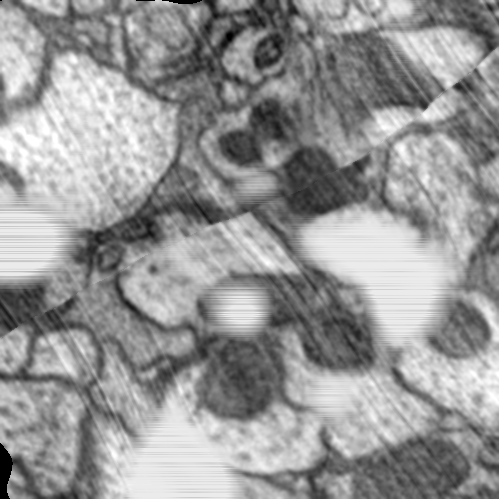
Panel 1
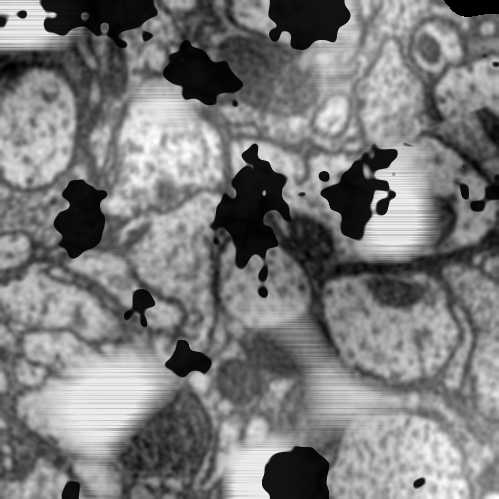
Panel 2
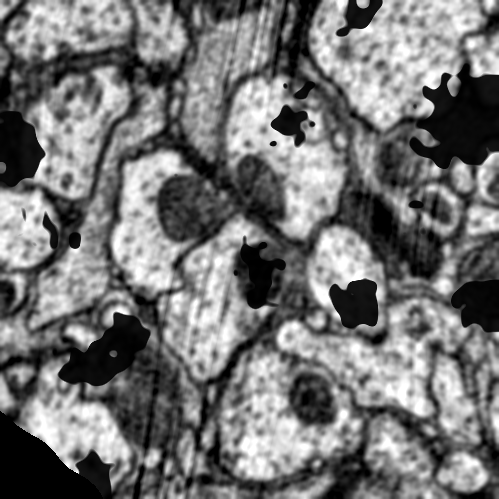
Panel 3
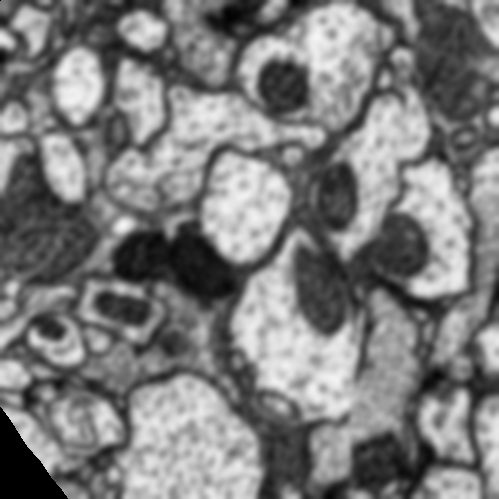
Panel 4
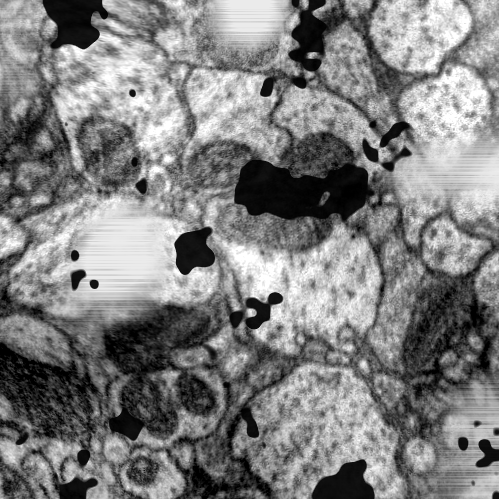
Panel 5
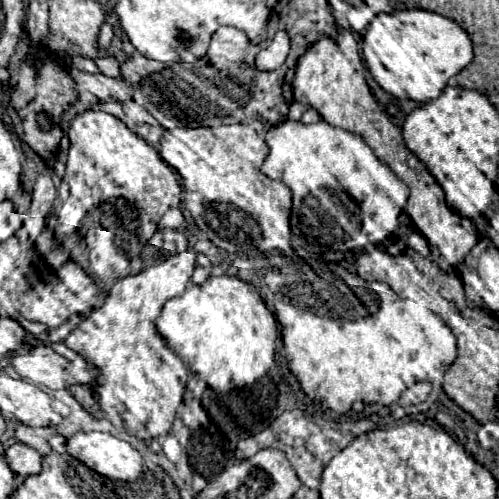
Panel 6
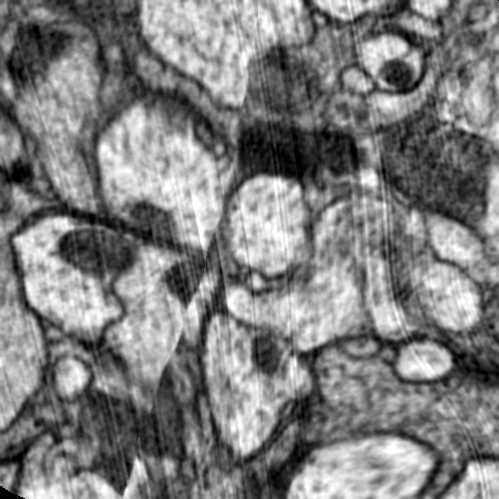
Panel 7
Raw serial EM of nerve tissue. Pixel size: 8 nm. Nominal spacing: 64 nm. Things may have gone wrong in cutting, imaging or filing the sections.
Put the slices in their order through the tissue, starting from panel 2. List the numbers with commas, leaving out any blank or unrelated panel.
2, 7, 3, 4, 6, 1, 5

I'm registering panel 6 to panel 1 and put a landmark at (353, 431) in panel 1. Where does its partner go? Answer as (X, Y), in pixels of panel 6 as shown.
(237, 147)

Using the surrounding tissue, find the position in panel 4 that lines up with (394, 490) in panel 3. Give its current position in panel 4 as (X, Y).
(209, 12)

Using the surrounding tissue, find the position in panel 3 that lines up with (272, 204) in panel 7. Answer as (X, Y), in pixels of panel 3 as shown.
(355, 262)

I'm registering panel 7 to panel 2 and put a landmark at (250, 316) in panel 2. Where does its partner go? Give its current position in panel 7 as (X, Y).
(292, 196)

